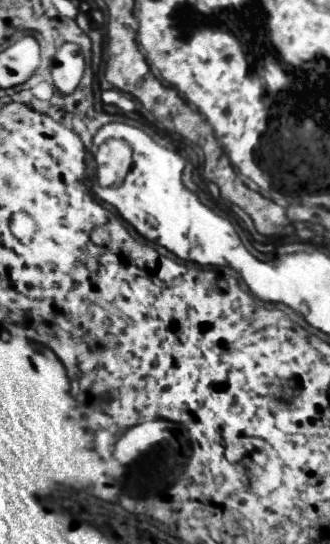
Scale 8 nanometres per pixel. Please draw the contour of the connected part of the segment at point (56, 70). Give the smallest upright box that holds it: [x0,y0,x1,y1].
[53,43,85,95]

